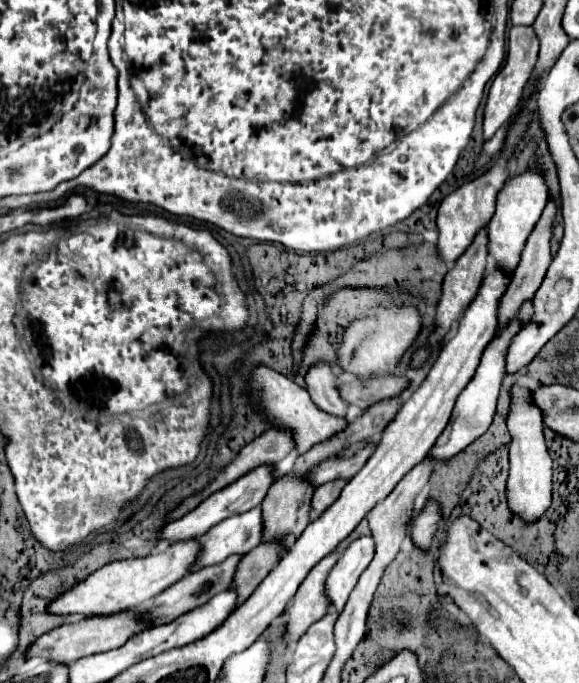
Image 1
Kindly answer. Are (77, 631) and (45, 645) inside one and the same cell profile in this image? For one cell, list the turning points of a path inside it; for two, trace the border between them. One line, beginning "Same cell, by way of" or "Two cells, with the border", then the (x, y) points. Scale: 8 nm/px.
Same cell, by way of (55, 636)

